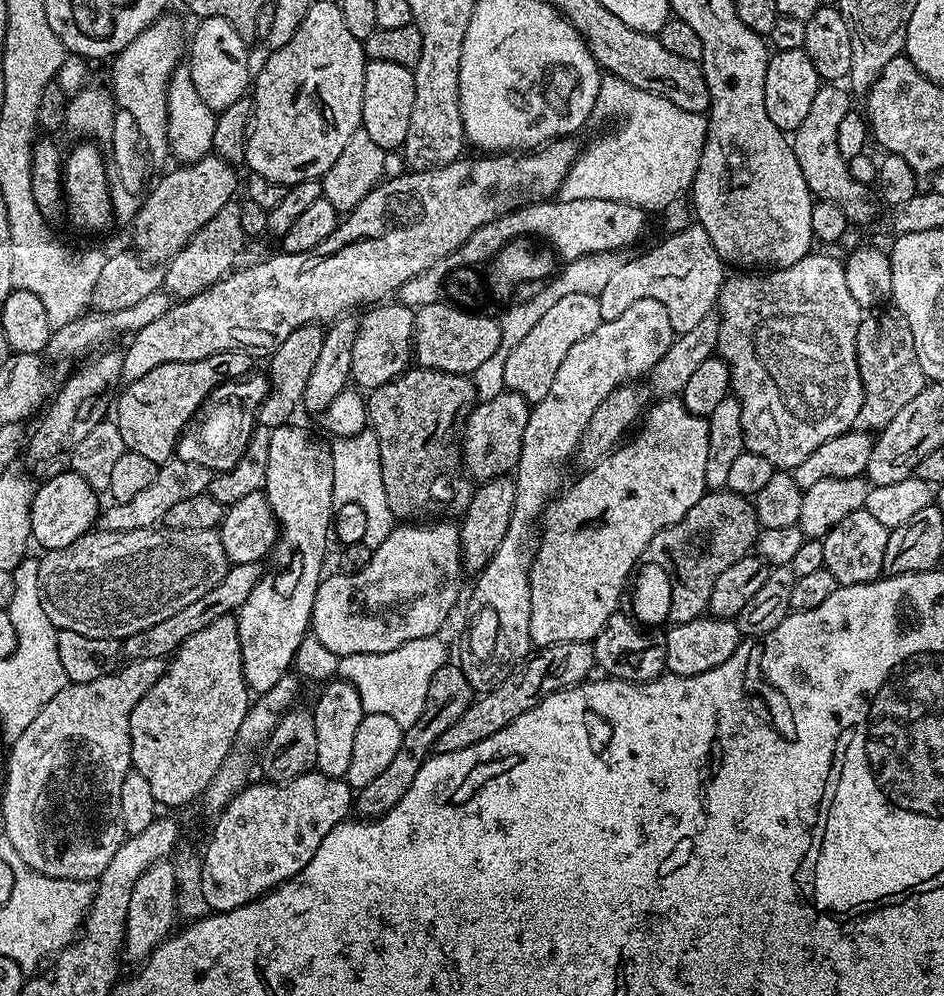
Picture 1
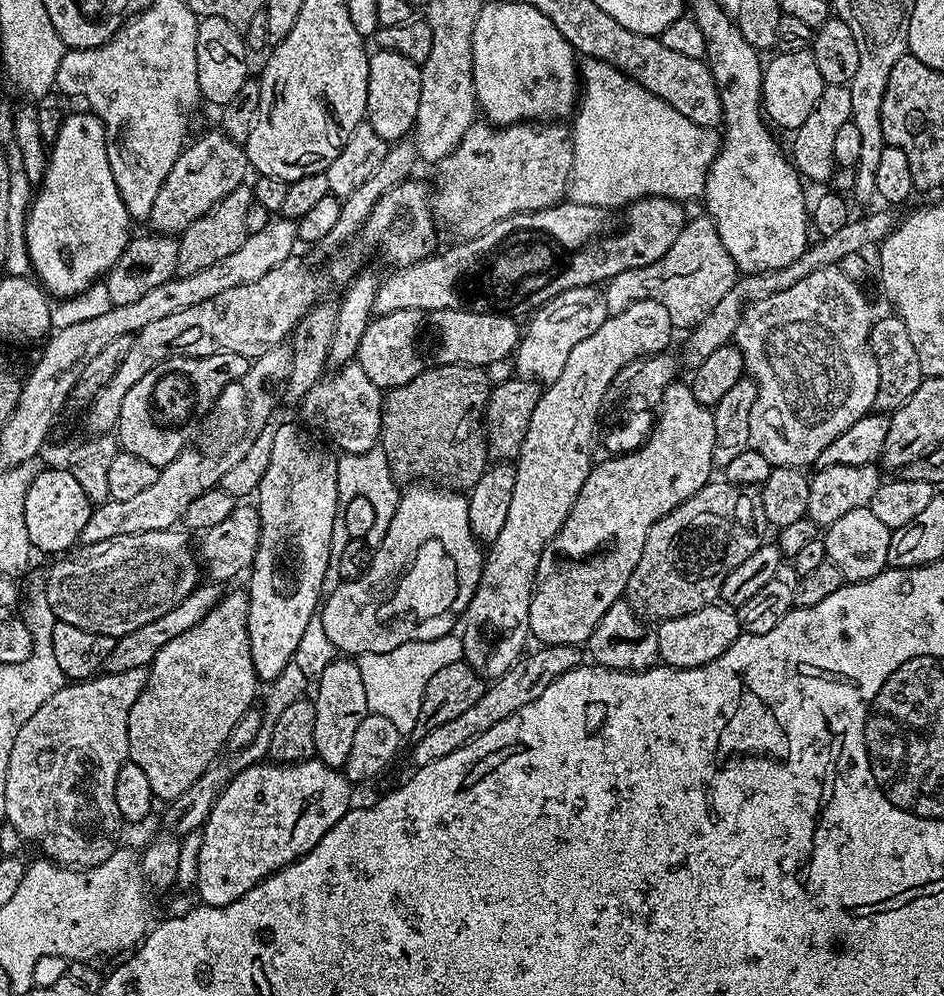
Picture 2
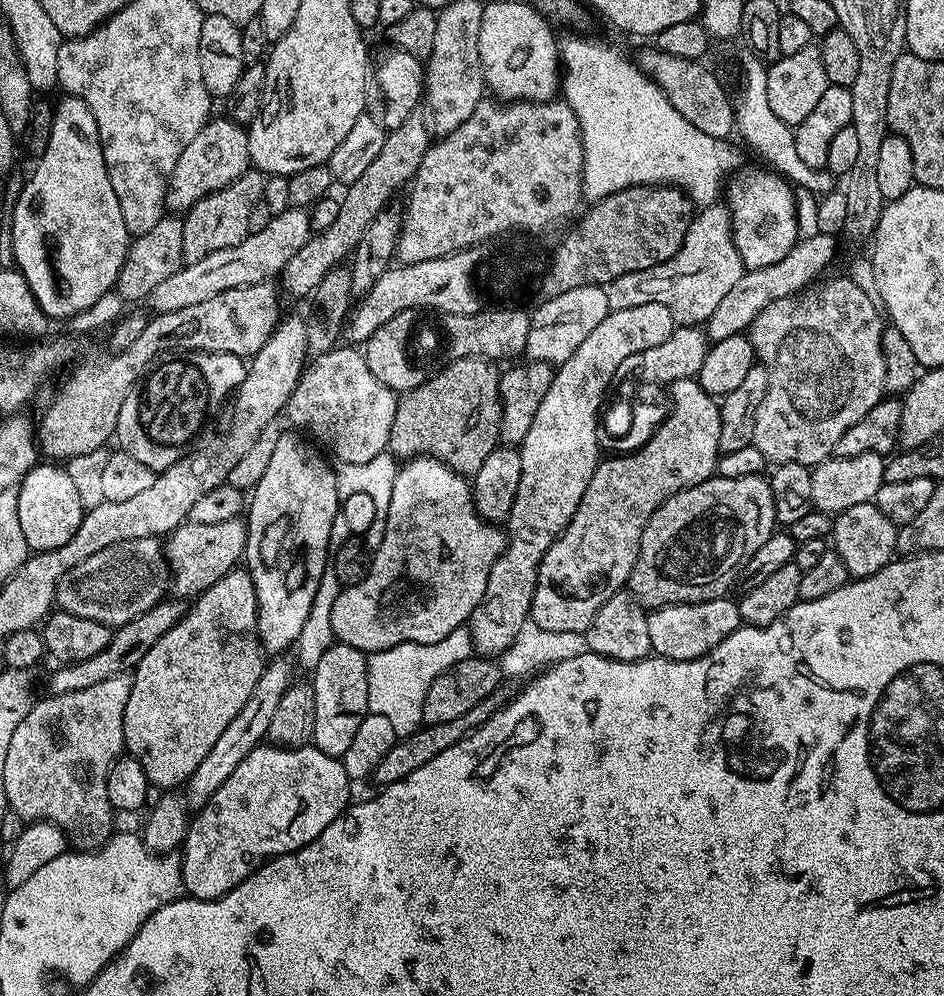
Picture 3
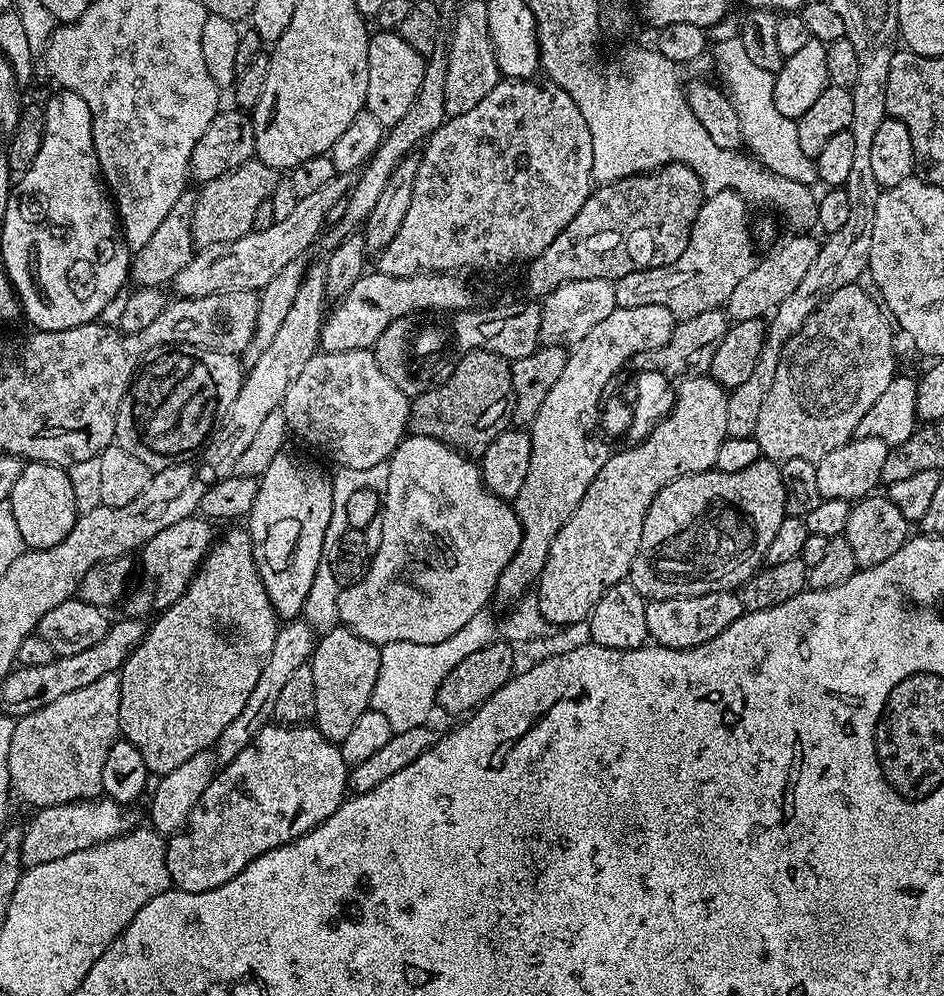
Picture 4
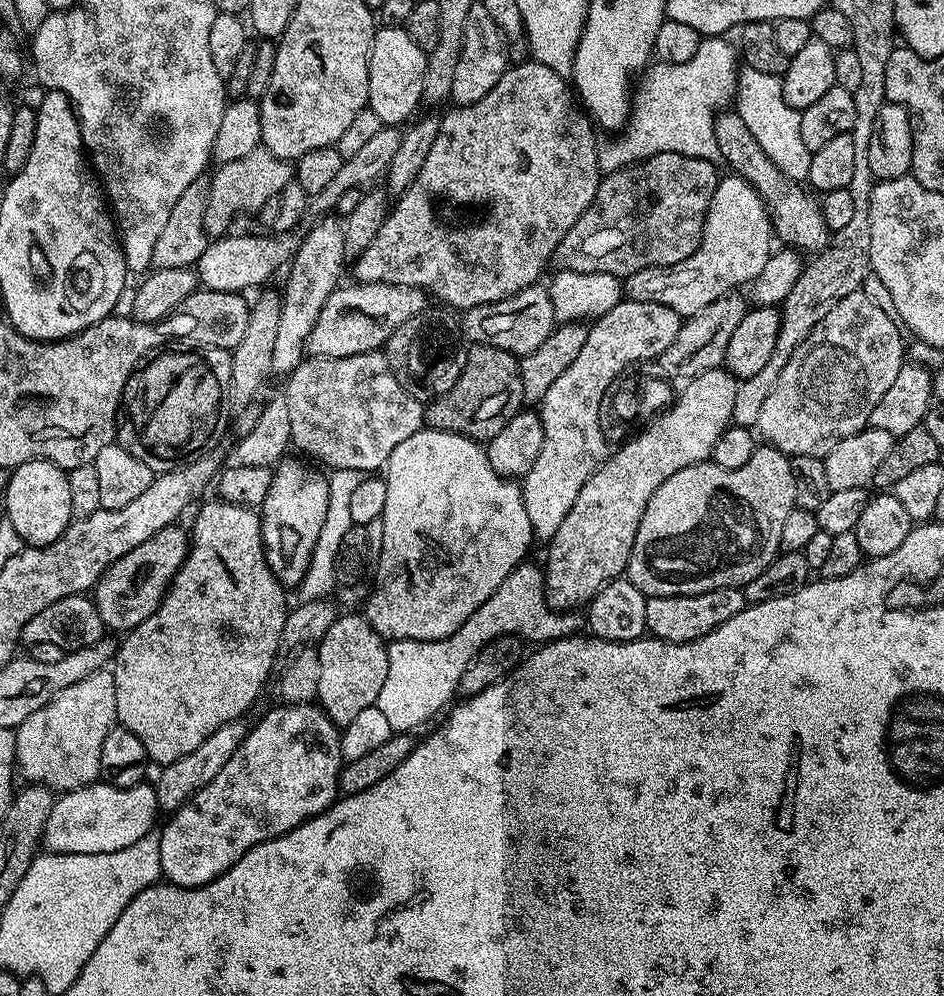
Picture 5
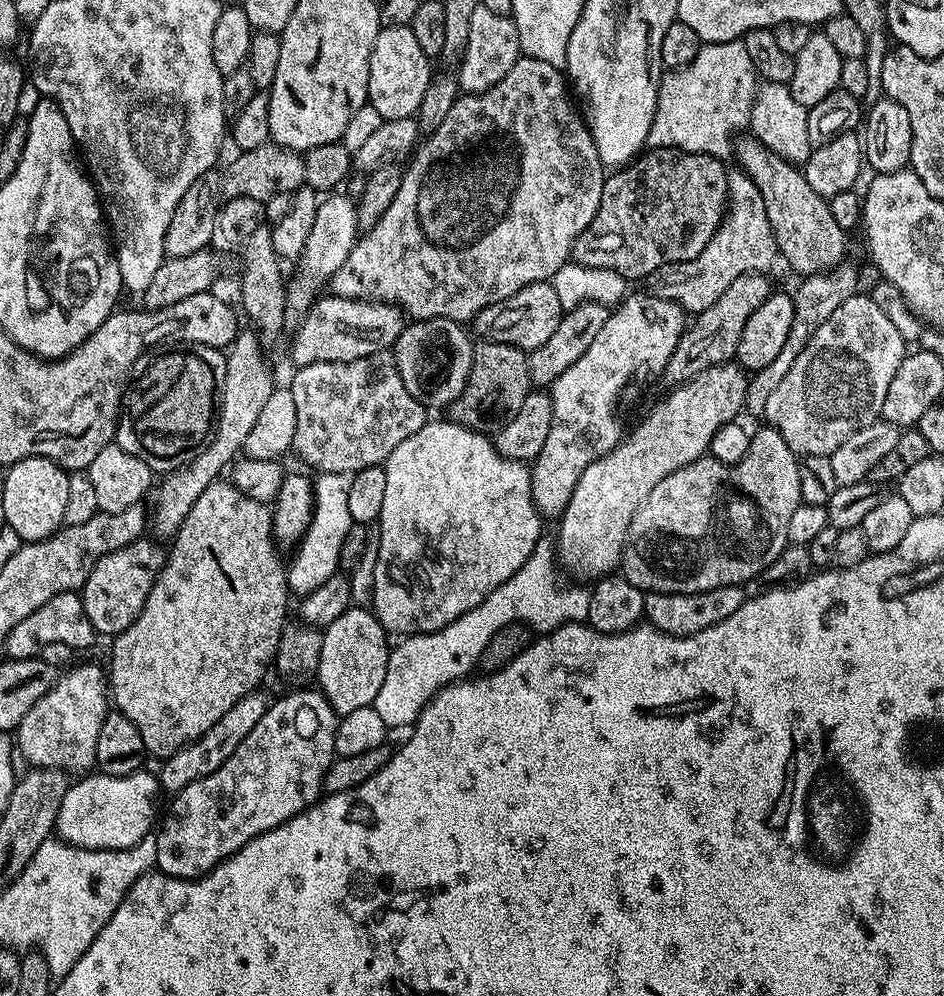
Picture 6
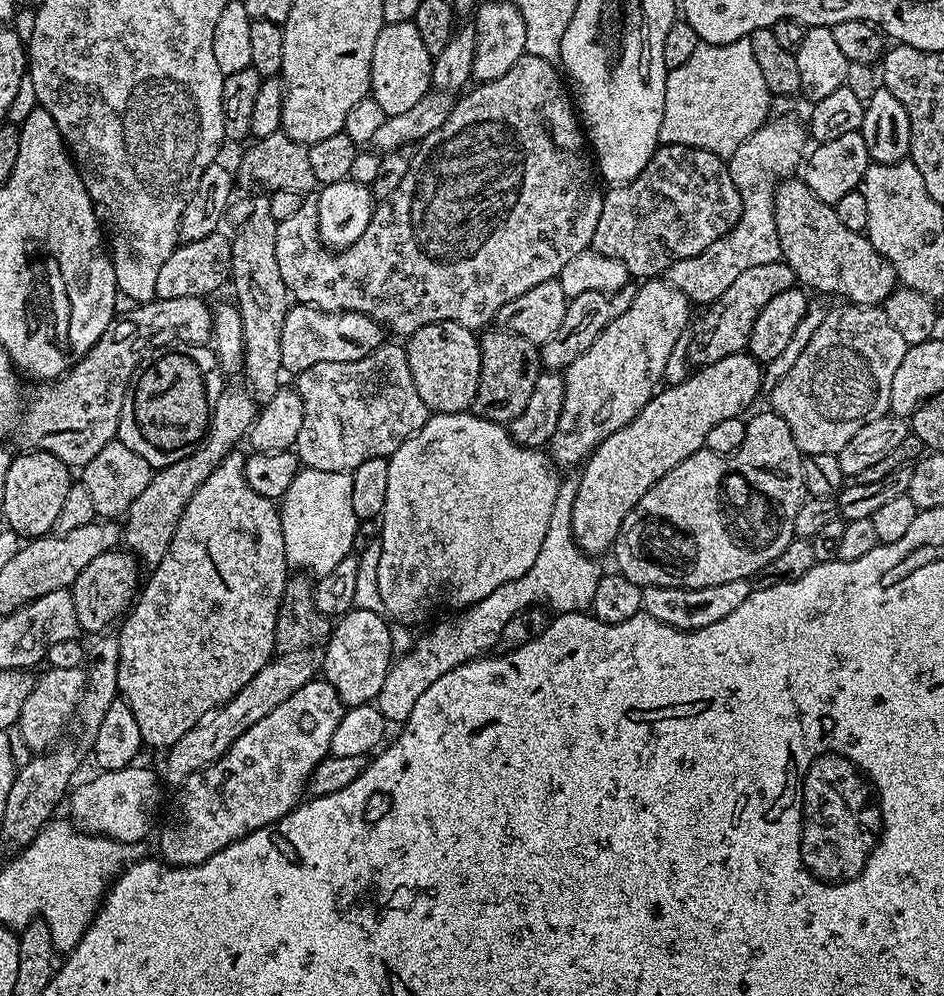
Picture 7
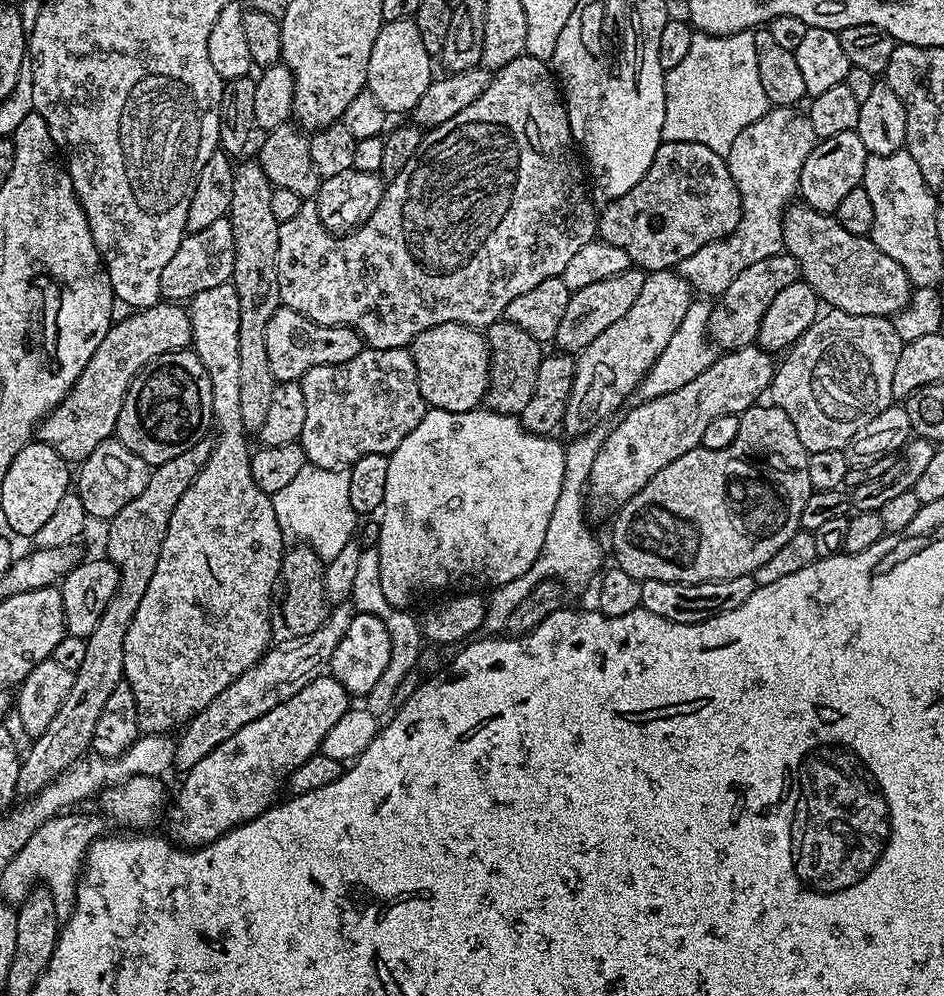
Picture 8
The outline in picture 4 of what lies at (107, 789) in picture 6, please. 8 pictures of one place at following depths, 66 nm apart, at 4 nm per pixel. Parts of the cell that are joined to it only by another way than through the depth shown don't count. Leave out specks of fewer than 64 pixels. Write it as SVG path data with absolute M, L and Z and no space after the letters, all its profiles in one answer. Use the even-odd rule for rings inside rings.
M107 798L77 800L75 804L41 808L24 828L20 863L25 869L30 869L42 866L42 862L54 862L57 858L66 858L66 854L78 854L78 850L115 840L117 836L132 831L132 811L131 807L121 807Z

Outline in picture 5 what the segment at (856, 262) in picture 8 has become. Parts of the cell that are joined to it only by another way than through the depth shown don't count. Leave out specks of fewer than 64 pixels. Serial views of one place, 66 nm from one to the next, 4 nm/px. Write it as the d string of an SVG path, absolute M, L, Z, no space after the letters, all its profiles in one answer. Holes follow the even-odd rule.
M724 110L717 115L714 134L718 142L720 160L728 163L732 167L729 169L747 184L752 185L754 191L764 199L768 217L772 219L775 239L779 243L780 240L784 243L781 245L801 254L821 252L828 245L830 233L822 218L819 199L803 183L792 180L778 170L774 162L766 156L765 151L758 146L758 141L754 139L753 134L750 134L749 127L736 110Z

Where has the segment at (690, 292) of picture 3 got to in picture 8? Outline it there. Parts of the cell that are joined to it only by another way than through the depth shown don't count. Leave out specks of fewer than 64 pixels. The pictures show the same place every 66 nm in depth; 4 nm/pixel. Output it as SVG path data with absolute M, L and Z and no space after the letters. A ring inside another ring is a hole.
M792 106L769 107L767 114L762 119L750 126L746 126L746 130L742 130L742 134L738 134L738 138L734 138L734 146L730 146L726 159L728 169L730 170L730 178L734 178L734 182L738 186L738 194L740 195L740 221L738 222L738 226L726 238L715 240L706 246L702 246L702 250L698 250L698 254L690 254L690 258L686 258L678 265L680 275L686 278L686 282L692 287L693 293L699 294L704 298L718 298L726 290L726 286L730 286L730 282L734 282L734 278L738 278L738 274L742 274L742 270L746 270L746 266L754 266L754 262L762 262L762 258L777 256L779 252L784 251L784 211L788 209L789 204L793 203L800 186L802 166L806 162L806 158L810 158L813 148L818 143L818 137L814 134L814 126L810 126L807 115L803 111L796 111L800 110Z

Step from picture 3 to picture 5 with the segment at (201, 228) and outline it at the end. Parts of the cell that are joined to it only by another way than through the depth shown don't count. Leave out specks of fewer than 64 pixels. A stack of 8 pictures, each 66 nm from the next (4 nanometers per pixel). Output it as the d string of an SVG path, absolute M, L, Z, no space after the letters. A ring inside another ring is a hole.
M263 146L246 154L246 158L234 158L234 162L221 164L215 170L217 172L210 176L212 185L204 218L204 228L212 238L223 237L231 229L228 227L239 212L257 213L264 202L279 196L280 191L294 180L293 165L287 160L279 160Z

